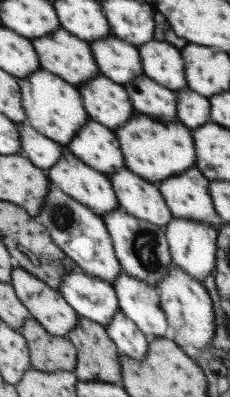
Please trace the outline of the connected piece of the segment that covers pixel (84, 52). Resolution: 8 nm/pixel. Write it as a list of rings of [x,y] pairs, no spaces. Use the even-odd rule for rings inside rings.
[[[57,28],[51,35],[32,39],[31,46],[44,70],[77,87],[100,73],[85,41]]]

